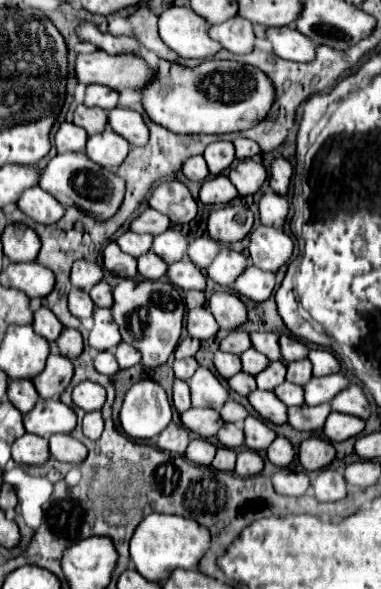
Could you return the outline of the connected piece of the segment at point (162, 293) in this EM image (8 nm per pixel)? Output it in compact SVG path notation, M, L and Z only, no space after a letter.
M122 279L114 287L114 307L112 315L120 327L122 341L130 343L142 353L142 363L146 367L158 367L166 363L166 359L176 349L182 323L184 323L184 297L178 287L168 283L166 279L150 281L150 279Z

